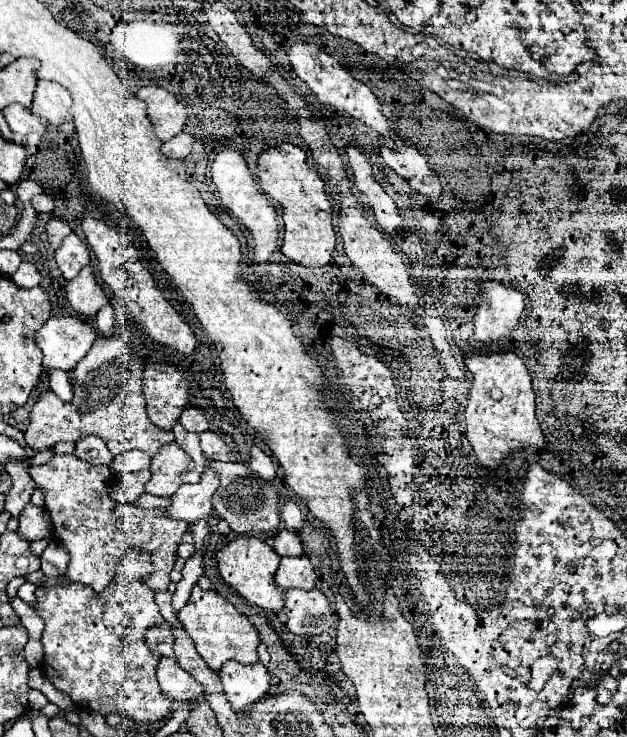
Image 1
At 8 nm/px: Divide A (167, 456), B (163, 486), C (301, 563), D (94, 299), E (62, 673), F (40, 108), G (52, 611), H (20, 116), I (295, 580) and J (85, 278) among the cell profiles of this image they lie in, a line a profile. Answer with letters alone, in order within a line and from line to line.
A B
C I
D J
E G
F
H

